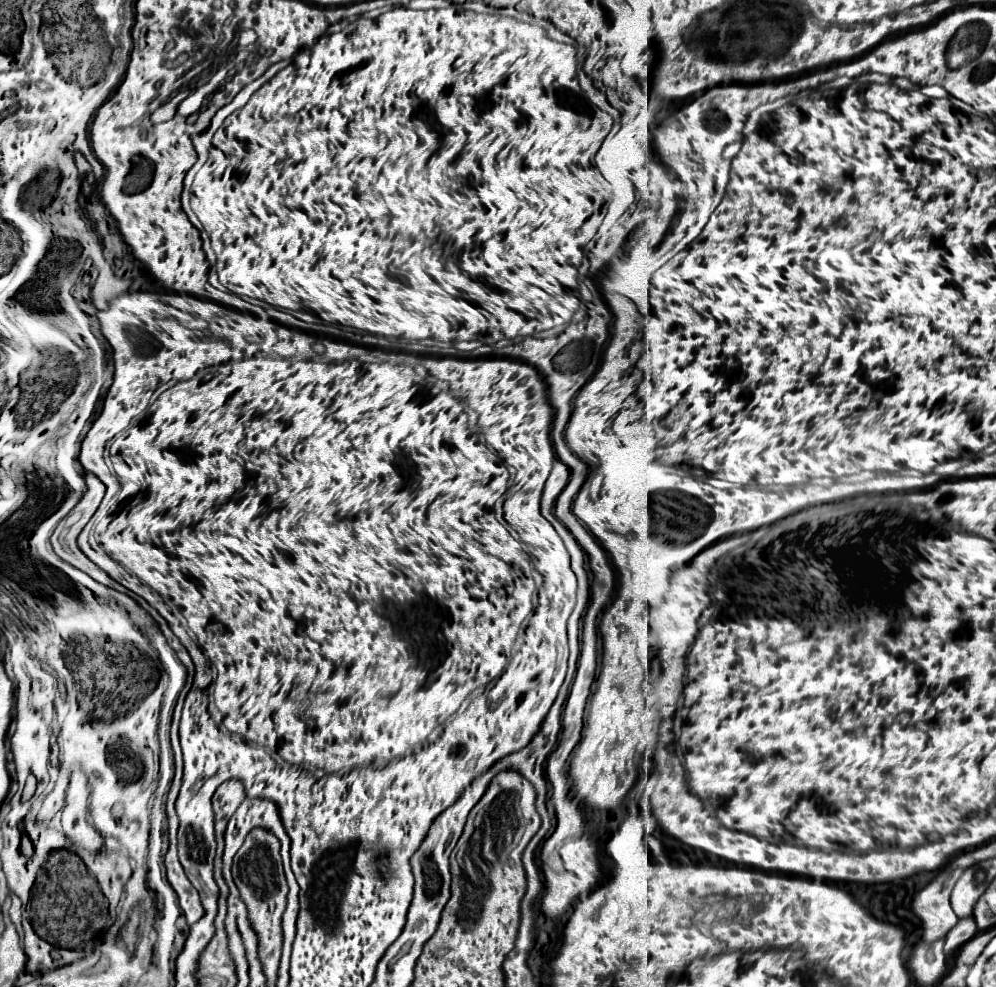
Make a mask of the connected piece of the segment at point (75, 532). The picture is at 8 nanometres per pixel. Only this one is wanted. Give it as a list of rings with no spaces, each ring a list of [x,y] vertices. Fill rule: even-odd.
[[[84,469],[84,483],[86,483],[86,491],[80,497],[80,501],[76,503],[76,507],[58,523],[58,527],[54,529],[50,543],[54,553],[64,559],[66,563],[70,563],[72,567],[88,573],[94,581],[106,585],[106,587],[114,587],[118,591],[122,591],[122,587],[118,583],[112,583],[110,577],[106,577],[104,571],[100,571],[78,547],[76,547],[76,537],[80,535],[82,527],[90,521],[90,517],[94,515],[94,511],[98,509],[102,497],[104,497],[104,483],[90,471]]]

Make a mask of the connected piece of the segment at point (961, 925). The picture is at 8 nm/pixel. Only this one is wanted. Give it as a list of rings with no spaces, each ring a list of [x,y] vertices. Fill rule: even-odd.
[[[964,917],[958,919],[958,923],[950,929],[950,933],[946,935],[946,955],[952,957],[968,939],[972,939],[978,933],[976,927],[976,919],[974,917]]]

